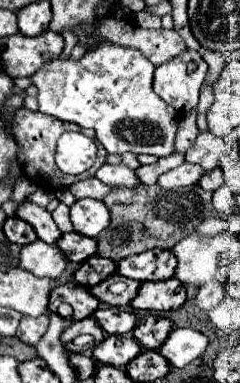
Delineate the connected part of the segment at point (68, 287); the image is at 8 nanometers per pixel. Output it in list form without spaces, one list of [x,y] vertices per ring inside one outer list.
[[[66,282],[66,284],[52,288],[48,312],[56,312],[56,308],[62,302],[68,302],[74,308],[72,320],[84,320],[84,318],[92,316],[94,310],[98,308],[98,300],[90,294],[90,290],[86,286],[76,284],[76,282]]]

